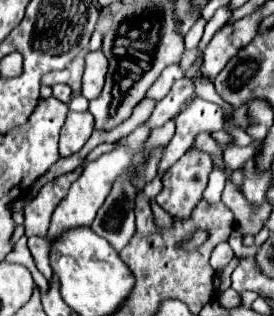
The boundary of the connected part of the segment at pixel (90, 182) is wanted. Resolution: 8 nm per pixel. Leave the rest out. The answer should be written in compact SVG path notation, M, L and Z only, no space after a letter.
M139 126L137 130L133 130L127 138L119 140L119 150L111 152L111 154L103 154L101 158L93 160L93 162L87 162L83 166L83 172L79 176L79 180L75 180L75 184L71 184L69 188L69 194L63 198L63 204L59 204L59 208L55 208L53 212L53 218L51 218L51 226L49 226L49 238L55 238L59 236L63 230L67 228L75 228L75 226L89 226L91 220L95 218L97 210L101 208L101 204L105 202L113 182L117 180L117 176L121 176L121 172L131 166L131 154L135 154L141 144L147 140L149 136L149 128L145 126Z

